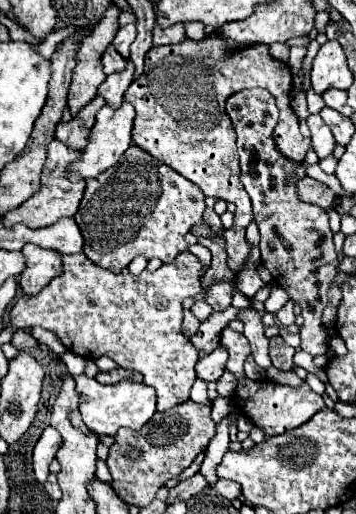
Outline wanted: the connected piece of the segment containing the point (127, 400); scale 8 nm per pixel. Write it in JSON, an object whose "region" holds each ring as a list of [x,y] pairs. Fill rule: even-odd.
{"region":[[[65,351],[61,355],[65,365],[75,377],[77,389],[83,395],[83,407],[79,409],[83,415],[83,423],[95,431],[97,435],[115,435],[121,427],[129,427],[133,431],[139,431],[155,413],[155,389],[145,385],[145,383],[131,383],[131,381],[121,381],[117,385],[101,385],[95,379],[85,377],[85,359],[73,355],[71,351]]]}

